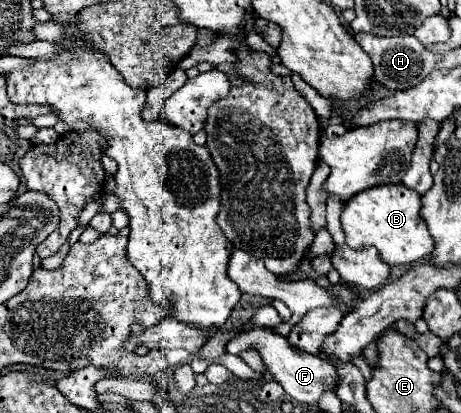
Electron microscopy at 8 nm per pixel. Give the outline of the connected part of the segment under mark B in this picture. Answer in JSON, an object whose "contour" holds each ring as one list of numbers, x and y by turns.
{"contour":[[383,184,367,188,343,204,341,228,345,244,361,248,361,244,375,246,379,258,387,264,413,264,423,260,433,250,433,236,421,218,421,196,409,192,403,184]]}

